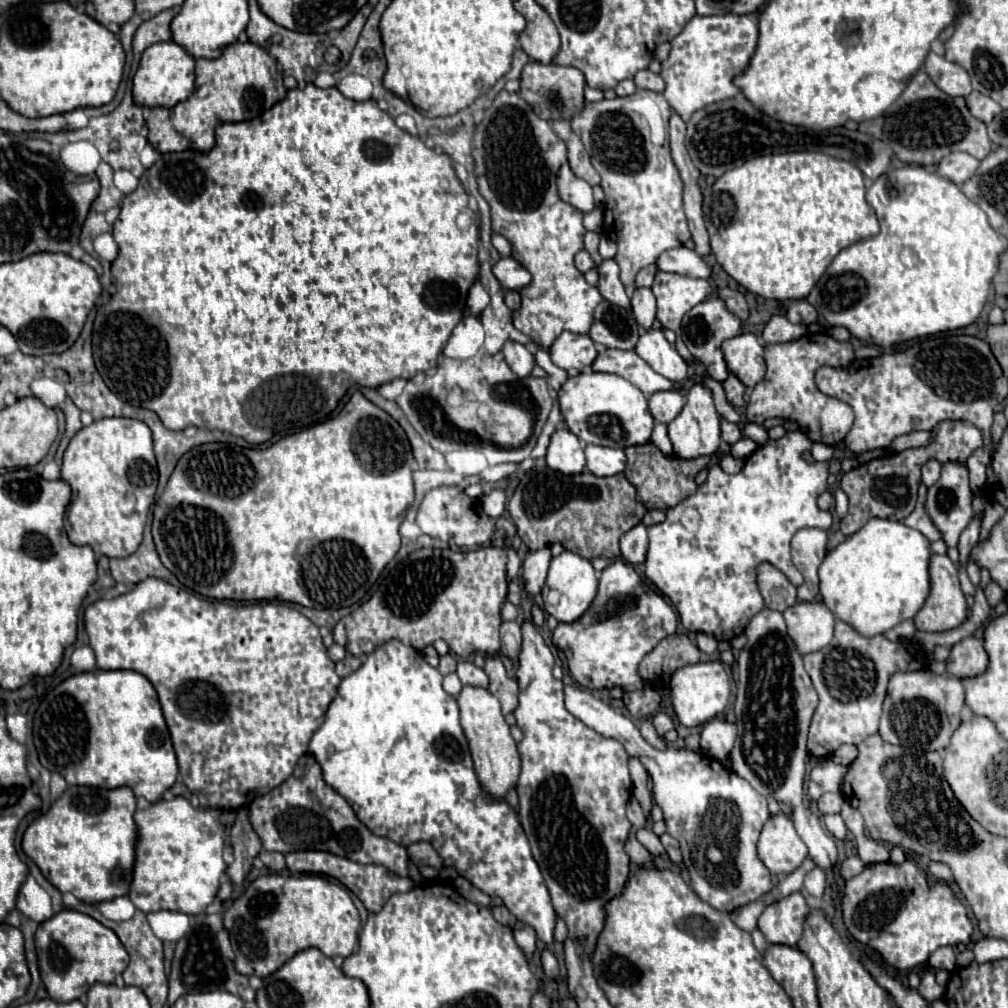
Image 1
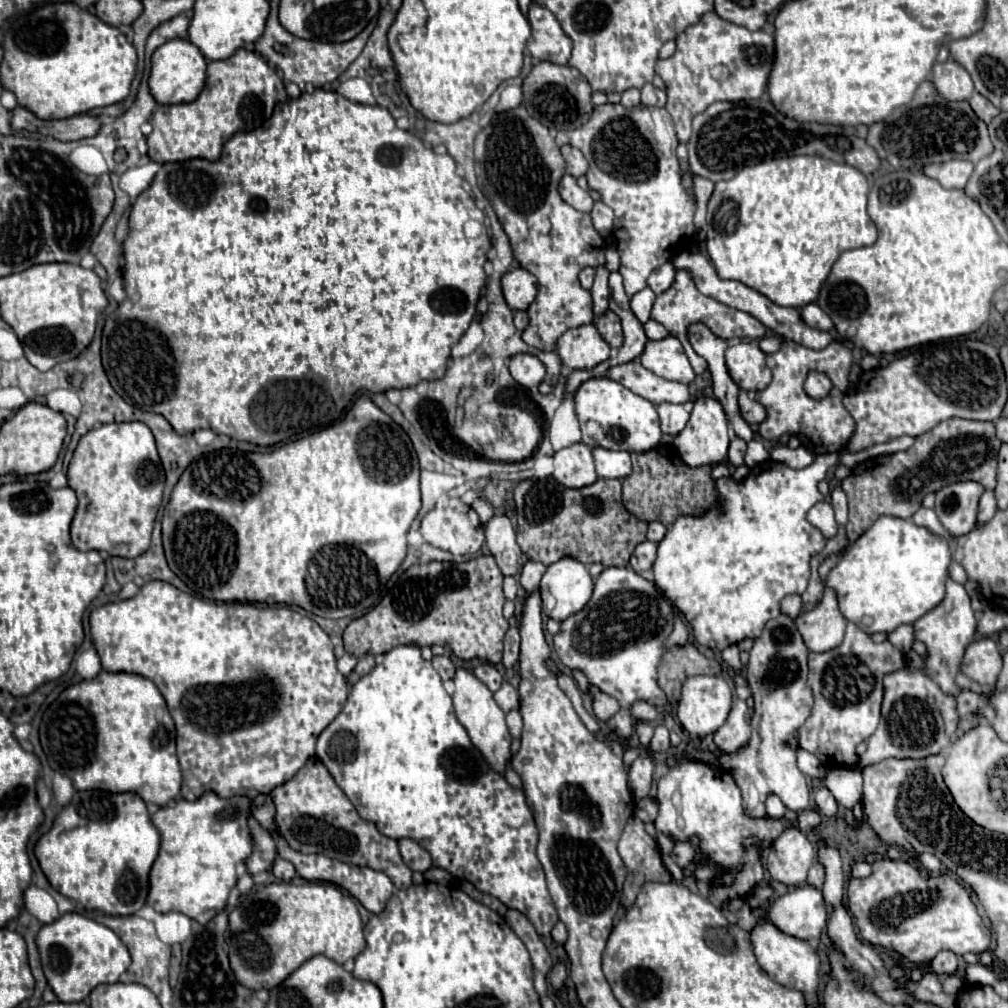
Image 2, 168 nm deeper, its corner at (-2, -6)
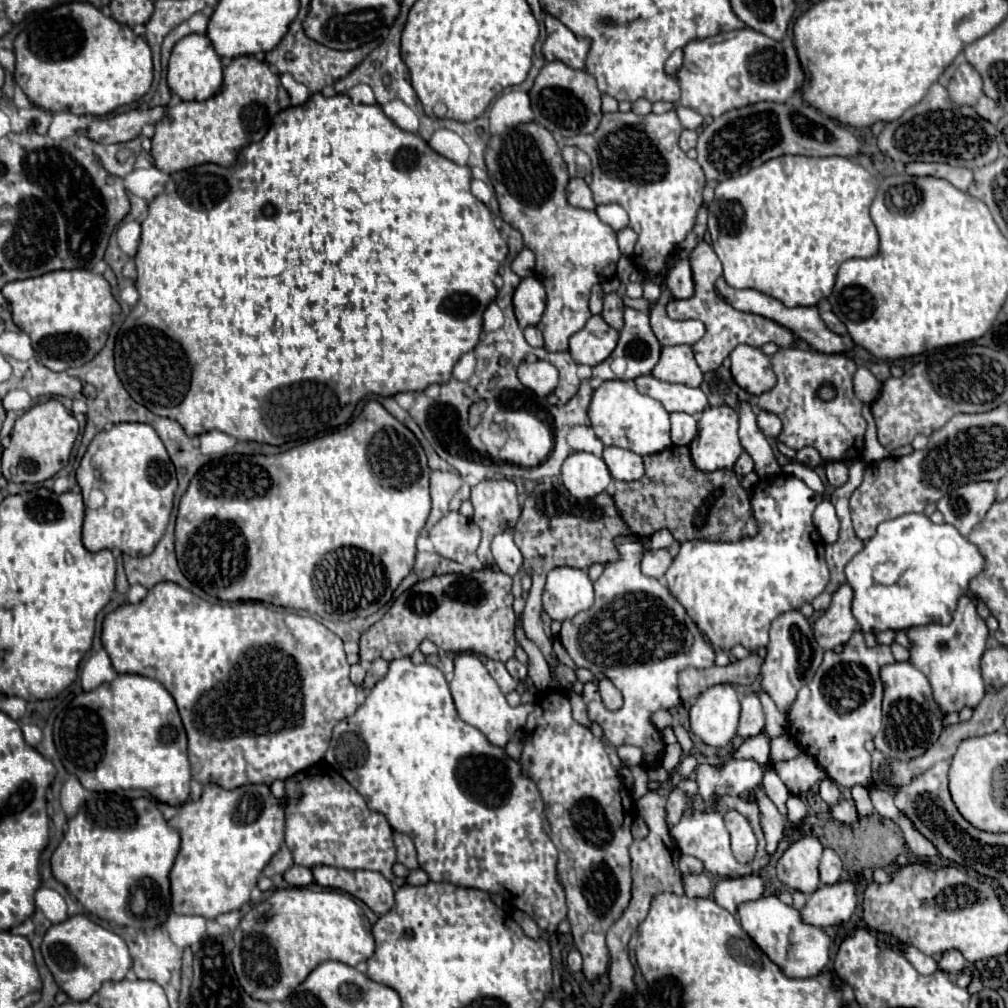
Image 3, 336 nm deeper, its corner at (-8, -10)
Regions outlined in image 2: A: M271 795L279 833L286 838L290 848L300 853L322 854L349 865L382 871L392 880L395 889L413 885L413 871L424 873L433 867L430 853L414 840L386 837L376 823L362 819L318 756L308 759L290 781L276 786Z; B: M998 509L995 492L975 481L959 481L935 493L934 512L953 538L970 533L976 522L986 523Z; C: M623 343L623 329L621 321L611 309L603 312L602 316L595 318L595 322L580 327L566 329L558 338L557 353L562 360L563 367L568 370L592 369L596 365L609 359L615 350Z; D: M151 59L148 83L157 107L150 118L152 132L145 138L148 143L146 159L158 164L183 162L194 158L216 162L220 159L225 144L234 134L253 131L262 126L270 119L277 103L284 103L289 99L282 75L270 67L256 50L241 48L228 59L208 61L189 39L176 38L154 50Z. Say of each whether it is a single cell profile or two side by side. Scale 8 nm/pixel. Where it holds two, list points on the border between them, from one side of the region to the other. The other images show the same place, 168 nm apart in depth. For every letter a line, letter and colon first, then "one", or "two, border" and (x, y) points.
A: two, border (397, 839), (398, 853), (401, 860), (412, 872)
B: two, border (985, 488), (978, 501), (977, 521)
C: two, border (595, 322), (594, 325), (599, 334), (614, 350)
D: two, border (208, 61), (206, 63), (204, 85), (194, 100), (190, 102), (157, 104)

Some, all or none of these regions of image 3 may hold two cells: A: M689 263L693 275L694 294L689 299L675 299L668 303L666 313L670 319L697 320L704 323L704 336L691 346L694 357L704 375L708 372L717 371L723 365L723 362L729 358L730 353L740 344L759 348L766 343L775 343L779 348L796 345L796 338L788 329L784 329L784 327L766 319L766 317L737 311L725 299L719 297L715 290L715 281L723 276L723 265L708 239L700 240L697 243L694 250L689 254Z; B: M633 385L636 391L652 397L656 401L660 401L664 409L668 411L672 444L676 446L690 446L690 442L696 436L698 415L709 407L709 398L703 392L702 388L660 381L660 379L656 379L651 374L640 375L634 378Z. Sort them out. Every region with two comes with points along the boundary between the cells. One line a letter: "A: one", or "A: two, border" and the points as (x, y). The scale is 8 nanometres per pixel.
A: one
B: two, border (669, 414), (680, 411), (697, 415)

